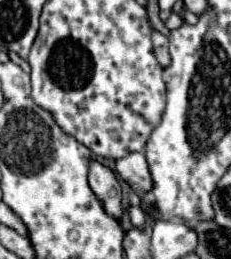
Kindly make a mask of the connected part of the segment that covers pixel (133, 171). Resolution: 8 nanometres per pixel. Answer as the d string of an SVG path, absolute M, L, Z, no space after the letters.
M130 153L124 159L116 161L116 173L130 183L130 187L142 195L152 189L152 175L146 163L144 153Z

